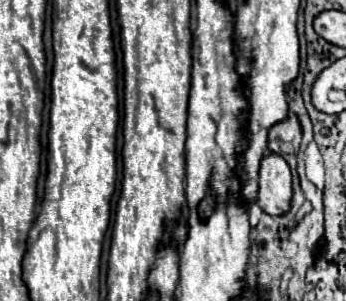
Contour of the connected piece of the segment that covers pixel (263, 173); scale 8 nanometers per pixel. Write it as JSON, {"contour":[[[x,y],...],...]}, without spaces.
{"contour":[[[269,153],[259,171],[259,197],[257,205],[267,215],[287,215],[293,203],[291,169],[281,155]]]}

